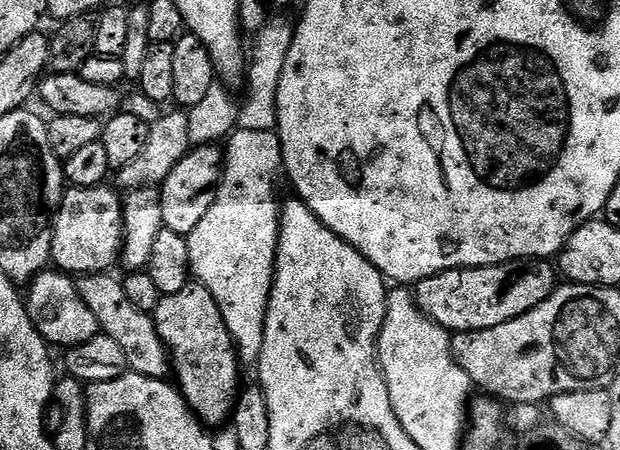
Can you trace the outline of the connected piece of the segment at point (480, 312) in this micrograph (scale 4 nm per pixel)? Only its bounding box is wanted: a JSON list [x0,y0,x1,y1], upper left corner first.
[414,258,558,334]

